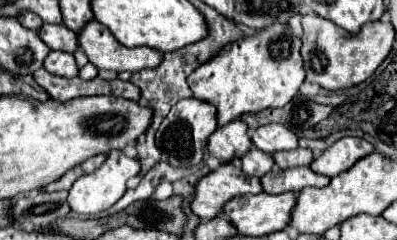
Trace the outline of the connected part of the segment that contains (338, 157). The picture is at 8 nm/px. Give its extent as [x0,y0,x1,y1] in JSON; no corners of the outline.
[309,138,373,178]

